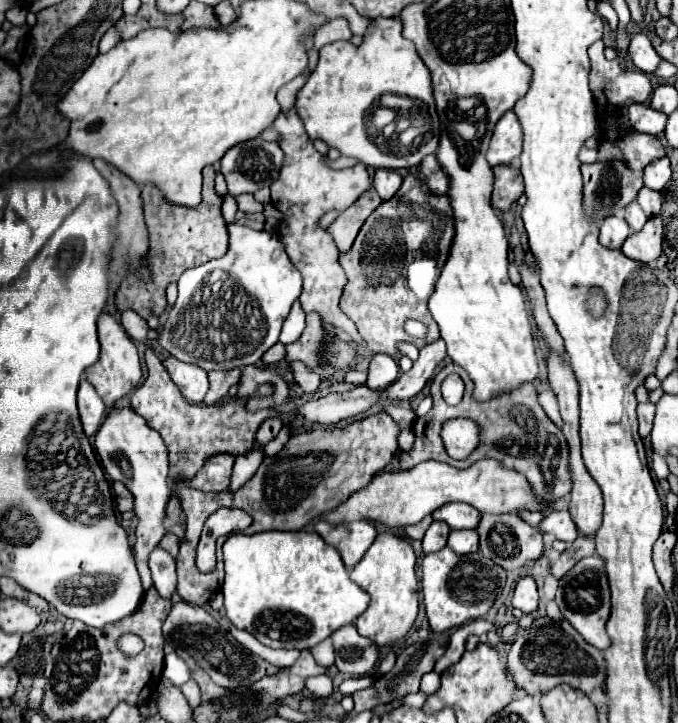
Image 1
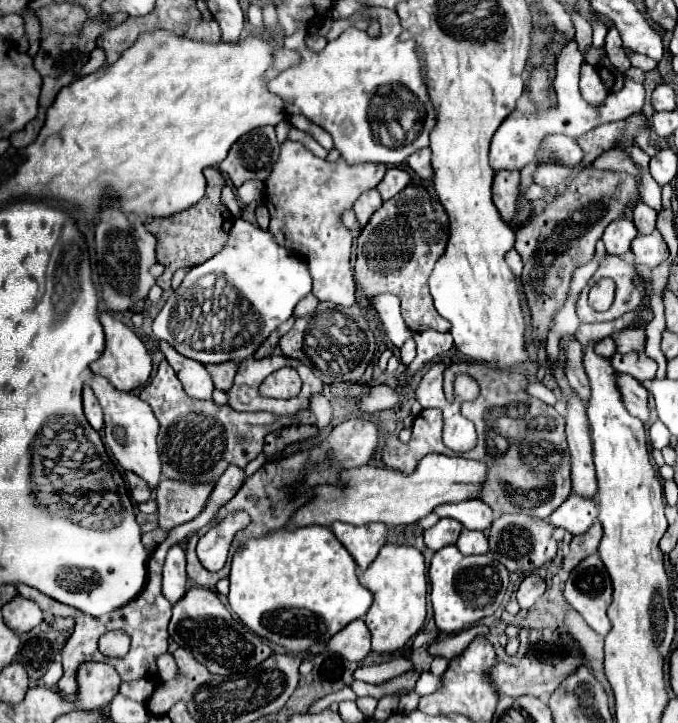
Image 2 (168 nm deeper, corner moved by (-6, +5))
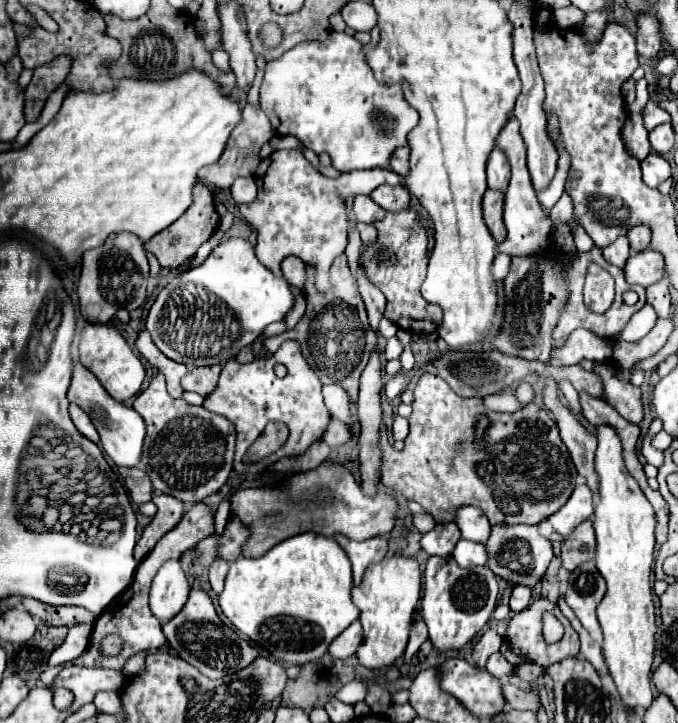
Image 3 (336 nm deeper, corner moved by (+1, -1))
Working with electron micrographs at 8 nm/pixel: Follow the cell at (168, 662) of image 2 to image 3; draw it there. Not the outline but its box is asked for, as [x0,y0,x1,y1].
[124,653,148,677]

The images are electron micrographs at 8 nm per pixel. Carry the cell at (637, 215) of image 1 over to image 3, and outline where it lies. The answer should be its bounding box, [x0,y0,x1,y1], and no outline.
[626,225,652,251]

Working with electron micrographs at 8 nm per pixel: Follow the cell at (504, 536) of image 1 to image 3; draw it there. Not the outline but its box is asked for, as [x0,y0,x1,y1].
[486,525,552,587]

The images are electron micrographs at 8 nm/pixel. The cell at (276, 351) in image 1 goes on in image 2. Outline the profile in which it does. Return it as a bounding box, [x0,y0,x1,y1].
[253,317,295,357]

